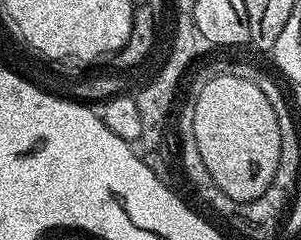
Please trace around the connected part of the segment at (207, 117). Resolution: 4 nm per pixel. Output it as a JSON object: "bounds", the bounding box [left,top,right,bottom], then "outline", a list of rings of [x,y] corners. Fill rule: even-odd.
{"bounds":[195,77,279,203],"outline":[[[220,77],[205,87],[197,107],[195,145],[199,145],[199,157],[203,157],[216,190],[227,193],[227,197],[240,203],[255,201],[255,197],[261,196],[263,189],[272,185],[279,166],[277,123],[274,123],[273,113],[265,102],[264,86],[255,80],[253,77]]]}

